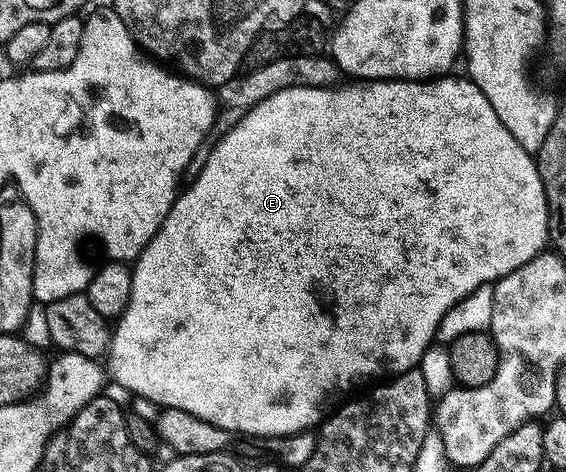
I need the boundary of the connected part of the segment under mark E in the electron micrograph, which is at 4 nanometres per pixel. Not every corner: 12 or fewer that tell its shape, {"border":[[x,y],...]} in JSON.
{"border":[[467,76],[291,85],[131,266],[109,375],[319,426],[545,252]]}

